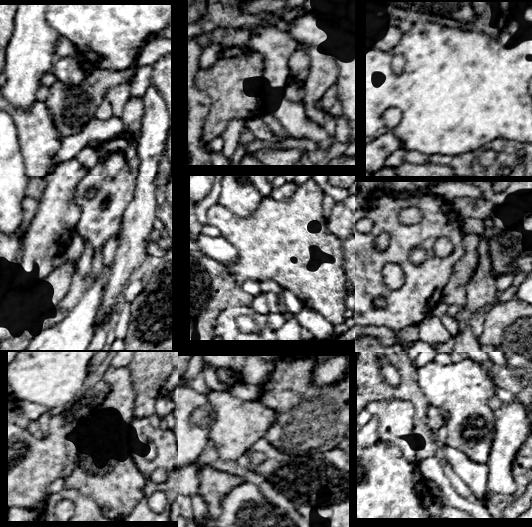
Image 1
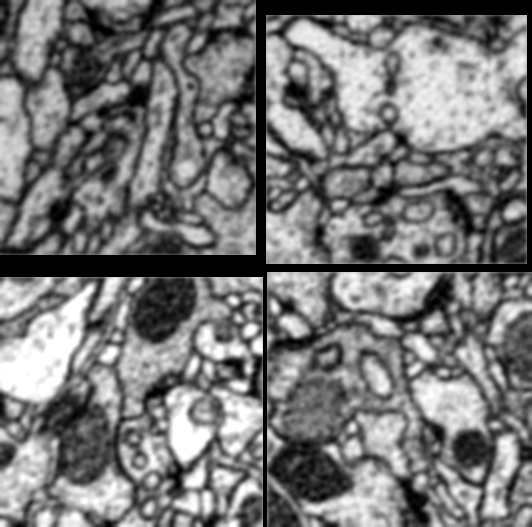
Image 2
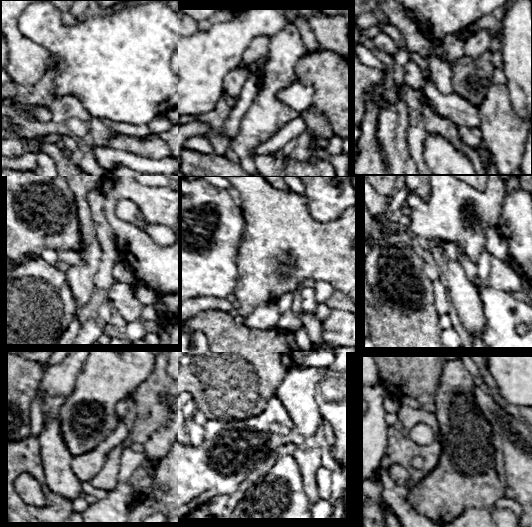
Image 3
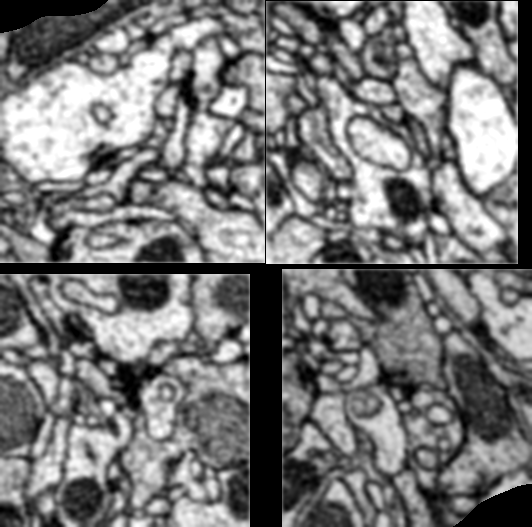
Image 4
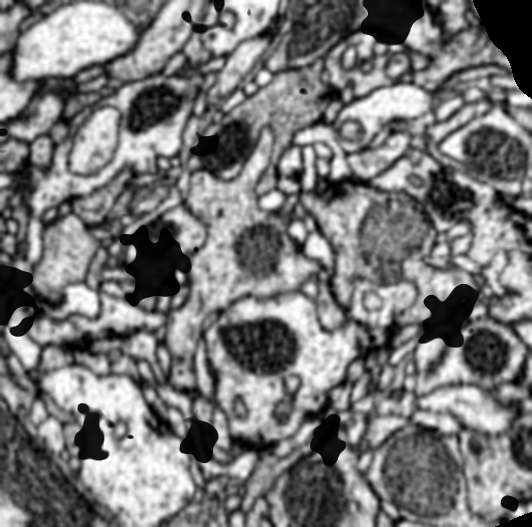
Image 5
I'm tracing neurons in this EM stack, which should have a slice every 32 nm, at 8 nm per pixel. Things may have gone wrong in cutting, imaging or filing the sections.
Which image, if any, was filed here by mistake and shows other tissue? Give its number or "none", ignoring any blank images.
none

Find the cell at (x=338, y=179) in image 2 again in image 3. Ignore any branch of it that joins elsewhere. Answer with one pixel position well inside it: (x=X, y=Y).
(x=282, y=245)

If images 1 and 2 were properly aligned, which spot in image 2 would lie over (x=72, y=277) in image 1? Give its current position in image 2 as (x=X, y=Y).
(x=67, y=239)

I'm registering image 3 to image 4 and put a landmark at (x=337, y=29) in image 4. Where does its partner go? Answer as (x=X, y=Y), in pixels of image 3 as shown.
(x=437, y=40)

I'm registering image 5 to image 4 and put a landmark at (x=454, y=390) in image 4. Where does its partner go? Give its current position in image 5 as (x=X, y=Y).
(x=321, y=51)

